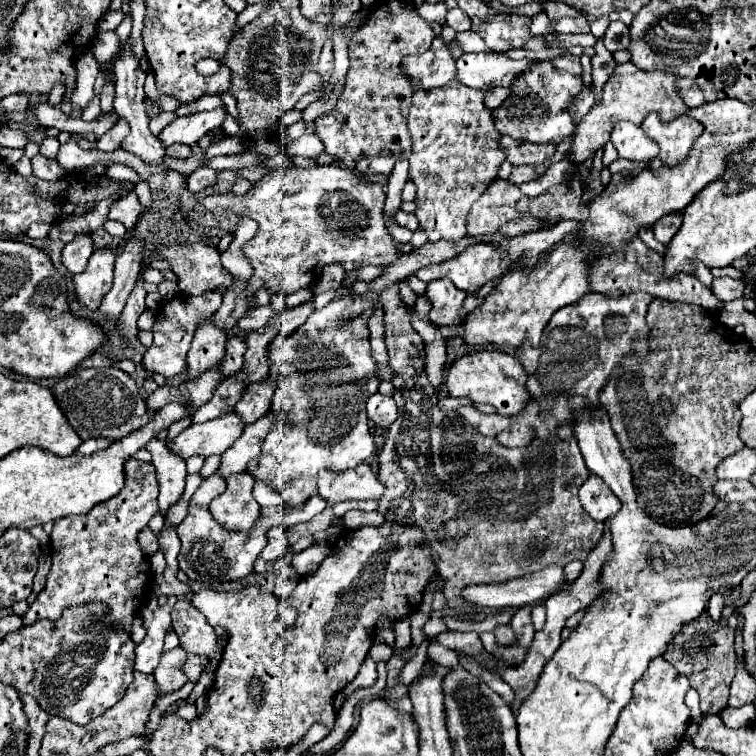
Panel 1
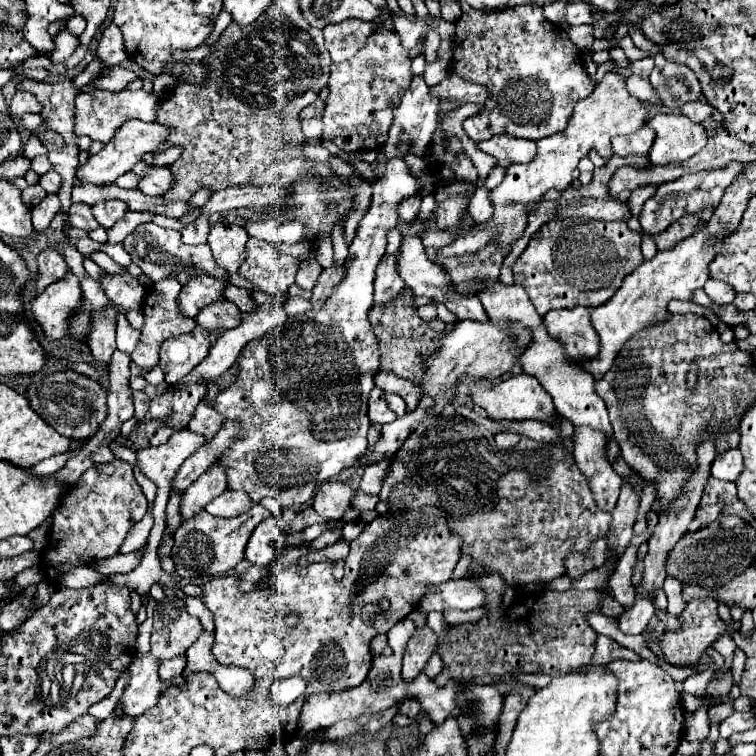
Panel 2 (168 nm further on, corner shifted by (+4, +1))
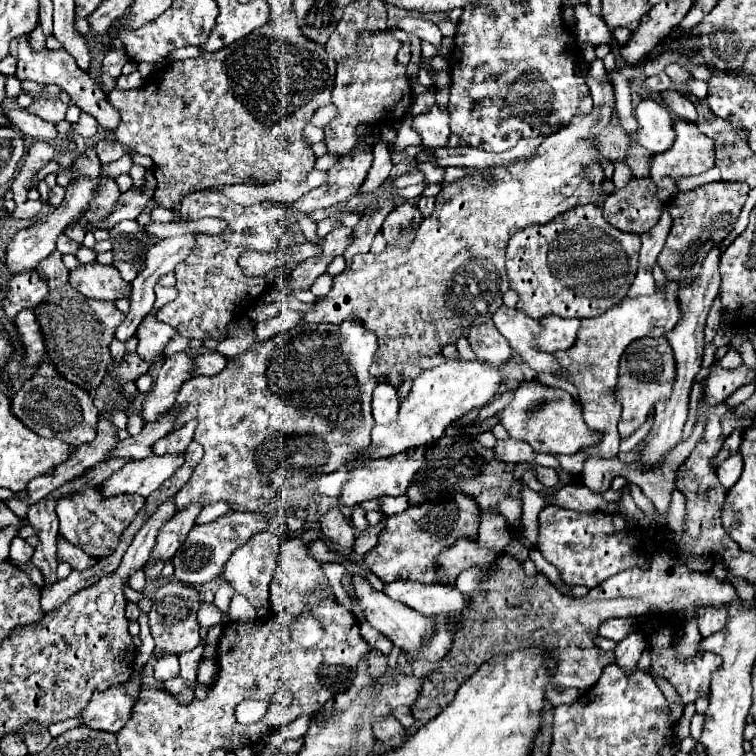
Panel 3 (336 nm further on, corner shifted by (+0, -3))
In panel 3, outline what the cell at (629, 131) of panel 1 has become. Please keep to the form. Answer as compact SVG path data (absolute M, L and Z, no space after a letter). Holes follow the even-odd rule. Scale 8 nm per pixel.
M648 99L638 103L634 115L638 121L636 141L642 147L652 153L664 153L664 149L670 149L674 141L674 119L666 107L654 99Z

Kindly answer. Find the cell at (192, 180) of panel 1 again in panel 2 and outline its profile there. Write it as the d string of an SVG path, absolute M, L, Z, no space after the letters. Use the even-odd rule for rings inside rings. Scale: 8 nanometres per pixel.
M152 167L142 179L138 189L146 195L164 195L174 185L174 177L166 167Z

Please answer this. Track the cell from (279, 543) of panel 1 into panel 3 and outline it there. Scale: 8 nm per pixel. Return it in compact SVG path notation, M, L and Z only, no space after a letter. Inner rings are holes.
M260 531L246 545L242 545L240 549L236 549L236 553L232 553L232 557L228 559L228 563L224 567L222 579L228 585L232 585L236 593L244 595L250 601L250 605L254 605L256 609L258 607L266 607L266 603L270 599L268 585L270 585L272 573L276 569L276 553L278 553L278 547L280 547L280 537L278 535L268 533L268 531Z

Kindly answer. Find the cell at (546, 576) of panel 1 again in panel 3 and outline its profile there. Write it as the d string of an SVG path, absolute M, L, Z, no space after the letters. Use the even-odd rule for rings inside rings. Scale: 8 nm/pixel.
M392 581L382 587L382 591L422 615L436 615L448 613L464 607L464 597L458 589L450 589L438 583L420 583L420 581Z

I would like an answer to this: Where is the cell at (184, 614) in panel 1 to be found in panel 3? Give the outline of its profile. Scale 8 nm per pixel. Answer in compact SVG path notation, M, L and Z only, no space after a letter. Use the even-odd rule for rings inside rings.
M170 581L170 583L158 587L158 591L154 595L152 611L148 613L150 631L152 631L152 637L156 641L154 657L180 655L184 651L192 651L200 643L198 619L196 619L200 603L202 603L200 593L194 587L188 587L188 585L180 583L180 581Z

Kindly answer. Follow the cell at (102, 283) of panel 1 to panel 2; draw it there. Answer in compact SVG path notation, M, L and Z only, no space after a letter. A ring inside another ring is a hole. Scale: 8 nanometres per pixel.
M68 271L64 279L52 283L32 301L32 313L48 339L60 339L68 333L68 317L72 317L82 303L84 293L80 289L80 277Z

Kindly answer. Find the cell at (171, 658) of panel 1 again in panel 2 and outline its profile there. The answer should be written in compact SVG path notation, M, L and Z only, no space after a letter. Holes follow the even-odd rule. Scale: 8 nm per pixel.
M136 655L130 663L130 681L120 697L120 703L124 705L126 715L142 715L152 705L156 705L156 699L160 699L160 693L164 691L164 683L158 675L160 659L148 655Z

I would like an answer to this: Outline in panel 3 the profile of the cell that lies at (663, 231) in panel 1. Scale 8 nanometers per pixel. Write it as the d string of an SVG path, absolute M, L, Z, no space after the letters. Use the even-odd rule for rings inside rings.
M718 181L698 187L694 191L680 191L672 197L666 207L672 217L672 229L658 257L658 265L670 281L680 281L680 289L684 289L684 285L692 285L692 277L700 275L700 265L708 249L712 249L712 245L722 245L726 237L734 231L738 215L748 199L748 191L750 187L744 183ZM702 235L706 235L706 245L700 243Z

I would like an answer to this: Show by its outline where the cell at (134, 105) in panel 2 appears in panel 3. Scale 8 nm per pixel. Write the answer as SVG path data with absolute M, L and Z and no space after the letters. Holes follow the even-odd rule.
M100 141L96 145L96 151L98 151L98 159L102 165L106 163L112 163L112 161L118 161L122 155L128 153L128 149L120 143L112 143L112 141Z

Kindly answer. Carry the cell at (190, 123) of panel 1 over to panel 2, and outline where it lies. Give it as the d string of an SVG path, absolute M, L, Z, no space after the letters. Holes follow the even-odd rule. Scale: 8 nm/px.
M130 119L118 129L116 137L100 153L92 155L88 159L88 163L78 169L76 175L80 177L82 183L98 183L98 185L114 183L116 177L120 177L122 173L128 173L138 161L142 161L142 155L156 153L166 143L168 143L168 129L164 129L164 125L160 125L160 123L144 123L140 119Z

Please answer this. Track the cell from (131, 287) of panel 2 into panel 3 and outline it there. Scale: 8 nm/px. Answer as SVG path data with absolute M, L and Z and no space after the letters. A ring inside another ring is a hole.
M80 265L70 271L68 283L90 299L116 301L124 295L130 295L130 285L120 277L118 269L112 265Z

